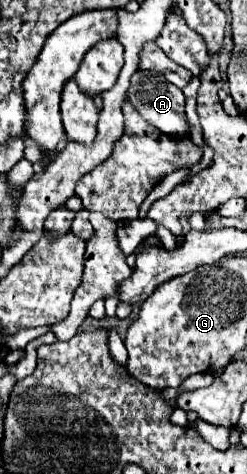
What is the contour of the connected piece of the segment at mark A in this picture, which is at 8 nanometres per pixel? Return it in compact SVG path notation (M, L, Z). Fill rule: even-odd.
M139 69L131 77L131 87L127 91L127 99L131 101L131 105L135 105L137 113L145 121L155 125L155 129L167 133L171 139L181 141L181 139L185 139L189 135L189 121L187 121L187 115L185 115L185 95L183 95L183 91L179 87L169 83L163 77L163 73Z

